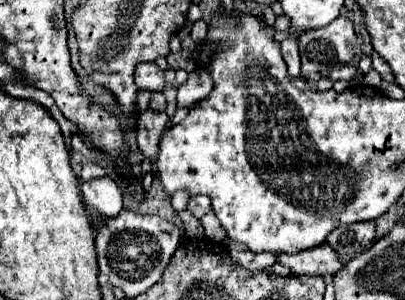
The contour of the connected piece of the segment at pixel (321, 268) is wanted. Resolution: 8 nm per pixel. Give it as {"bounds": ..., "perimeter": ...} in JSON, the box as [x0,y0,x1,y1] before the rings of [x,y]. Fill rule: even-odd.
{"bounds":[279,244,341,276],"perimeter":[[[329,244],[315,246],[313,250],[303,250],[301,254],[279,254],[279,264],[291,268],[293,274],[325,276],[341,270],[341,262]]]}

